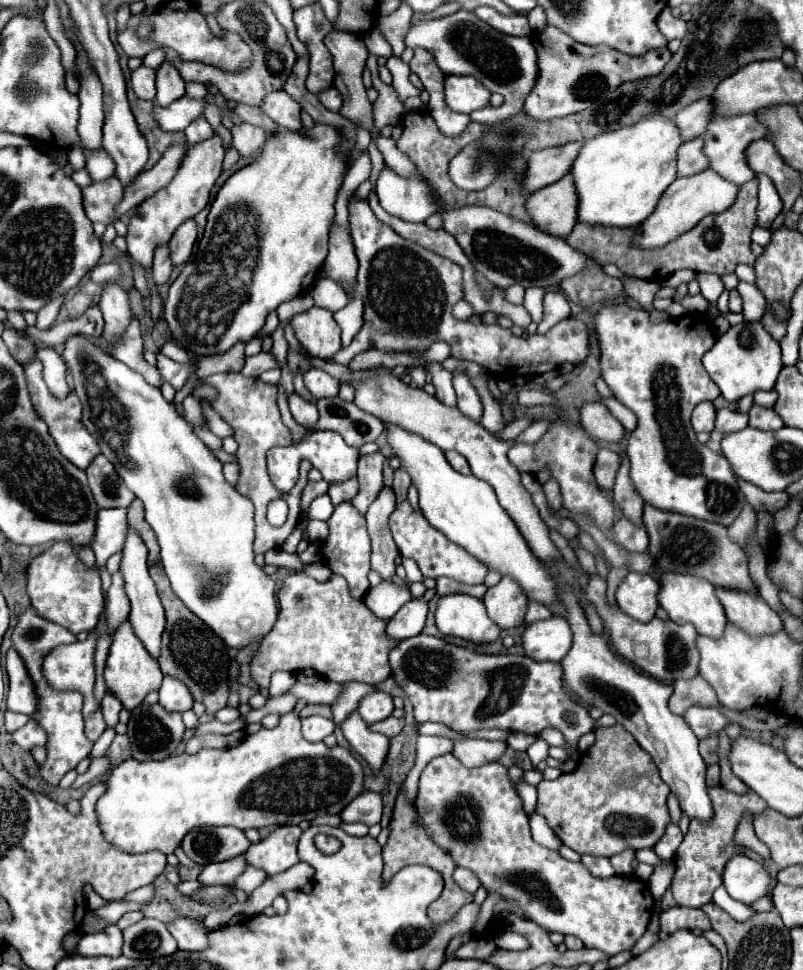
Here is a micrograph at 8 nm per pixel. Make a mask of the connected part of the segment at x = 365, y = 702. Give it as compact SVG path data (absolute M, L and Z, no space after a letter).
M375 691L375 693L365 695L359 701L359 707L357 707L357 713L367 723L383 721L383 719L387 719L391 715L391 711L393 711L393 699L391 699L389 693L383 693L383 691Z

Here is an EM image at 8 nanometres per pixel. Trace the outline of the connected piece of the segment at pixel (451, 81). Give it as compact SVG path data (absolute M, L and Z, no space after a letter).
M469 75L445 77L445 103L457 113L473 113L489 105L489 89Z

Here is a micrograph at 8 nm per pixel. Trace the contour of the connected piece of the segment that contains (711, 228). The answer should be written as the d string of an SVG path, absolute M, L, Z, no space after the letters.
M757 177L753 181L747 181L739 187L735 203L725 209L723 213L713 213L703 217L691 231L679 235L675 241L667 243L661 249L637 249L631 243L631 237L635 233L633 227L619 229L619 227L601 227L601 225L585 225L577 223L573 227L573 233L567 237L569 245L573 249L585 253L587 257L595 259L599 265L613 263L617 265L625 275L647 279L647 281L663 281L669 275L673 275L679 269L691 269L691 271L707 271L715 275L729 275L735 271L737 265L755 265L755 255L751 251L751 231L755 227L755 207L757 207Z

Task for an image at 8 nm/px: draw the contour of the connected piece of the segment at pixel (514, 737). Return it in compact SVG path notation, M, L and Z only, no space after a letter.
M511 733L507 739L507 745L515 751L525 751L531 743L535 741L535 735L527 735L527 733Z

